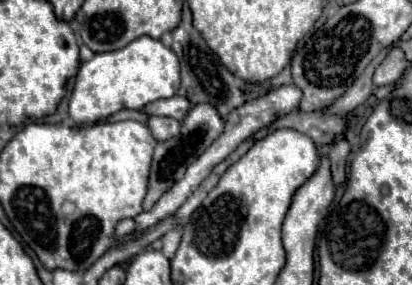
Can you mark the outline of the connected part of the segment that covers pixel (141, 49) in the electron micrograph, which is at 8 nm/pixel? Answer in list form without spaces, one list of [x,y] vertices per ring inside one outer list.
[[[141,36],[121,50],[101,52],[101,54],[95,54],[91,60],[81,62],[79,74],[75,78],[75,88],[73,88],[73,94],[69,100],[69,116],[73,118],[75,124],[93,124],[95,120],[105,118],[121,108],[139,110],[139,108],[147,106],[149,102],[155,102],[161,98],[171,98],[177,94],[177,90],[179,90],[179,60],[177,60],[175,52],[171,48],[165,48],[155,38]]]

